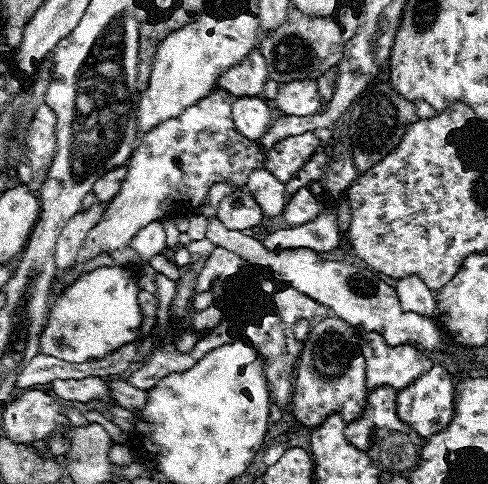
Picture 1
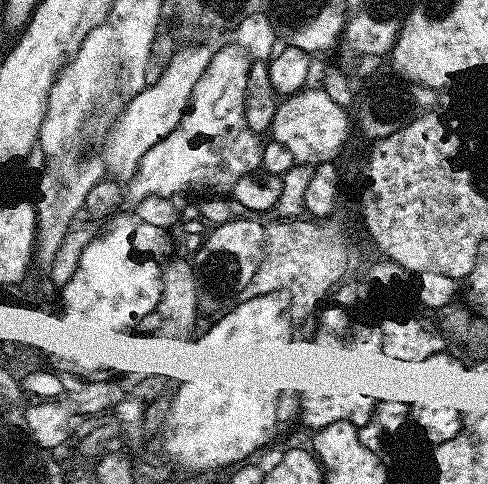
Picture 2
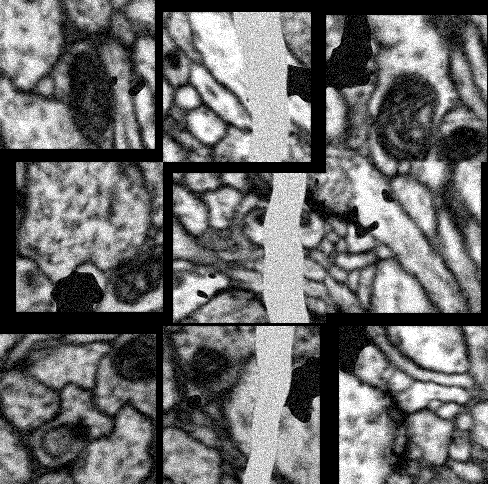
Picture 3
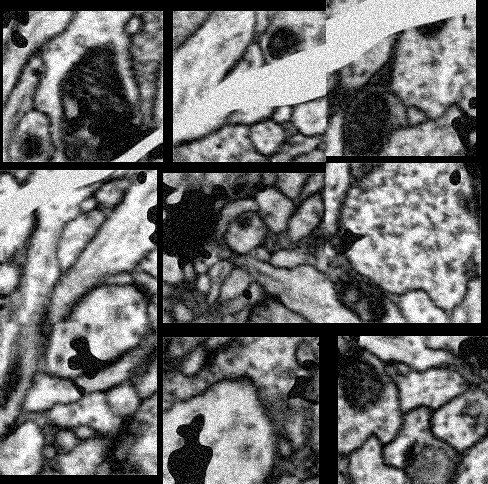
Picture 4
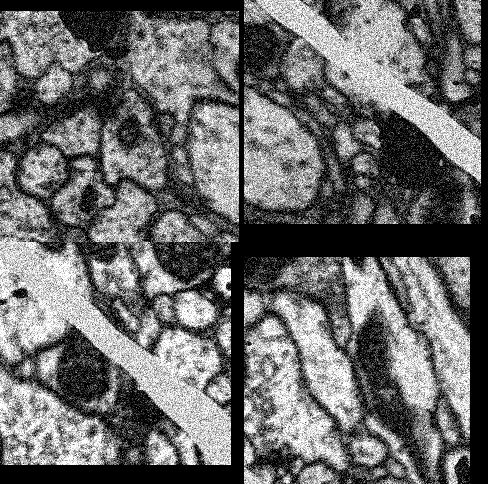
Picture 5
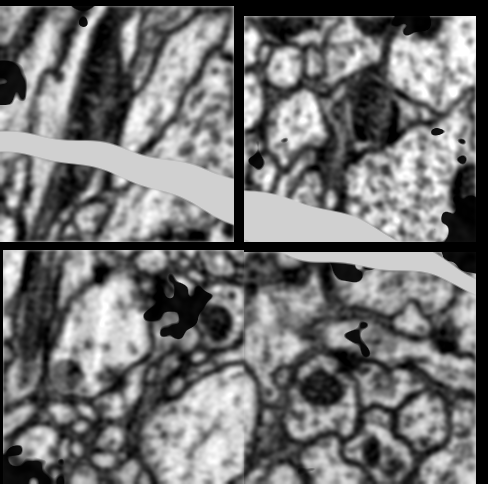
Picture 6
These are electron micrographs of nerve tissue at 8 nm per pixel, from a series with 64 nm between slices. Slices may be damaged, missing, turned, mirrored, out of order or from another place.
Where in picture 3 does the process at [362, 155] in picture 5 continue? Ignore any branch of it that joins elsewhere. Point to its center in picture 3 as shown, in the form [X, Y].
[399, 382]

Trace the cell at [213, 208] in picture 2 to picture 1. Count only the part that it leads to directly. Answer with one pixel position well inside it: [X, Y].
[335, 284]

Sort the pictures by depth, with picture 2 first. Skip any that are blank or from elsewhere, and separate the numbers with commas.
2, 5, 6, 1, 4, 3

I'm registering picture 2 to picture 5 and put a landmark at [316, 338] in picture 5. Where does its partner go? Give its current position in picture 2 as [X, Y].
[177, 77]

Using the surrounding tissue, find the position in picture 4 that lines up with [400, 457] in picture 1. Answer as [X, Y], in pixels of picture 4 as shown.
[435, 472]

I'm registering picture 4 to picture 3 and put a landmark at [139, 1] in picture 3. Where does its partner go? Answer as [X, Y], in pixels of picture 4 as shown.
[315, 16]

